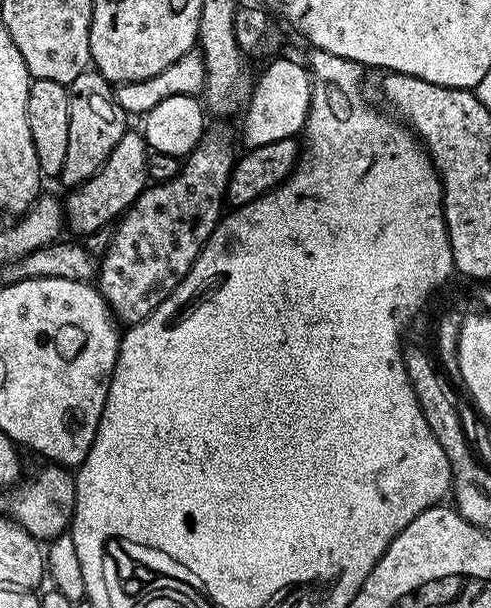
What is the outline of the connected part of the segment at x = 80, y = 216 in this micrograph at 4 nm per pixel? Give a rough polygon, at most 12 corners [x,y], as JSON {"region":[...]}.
{"region":[[126,131],[62,200],[79,237],[110,228],[148,186],[147,140]]}

